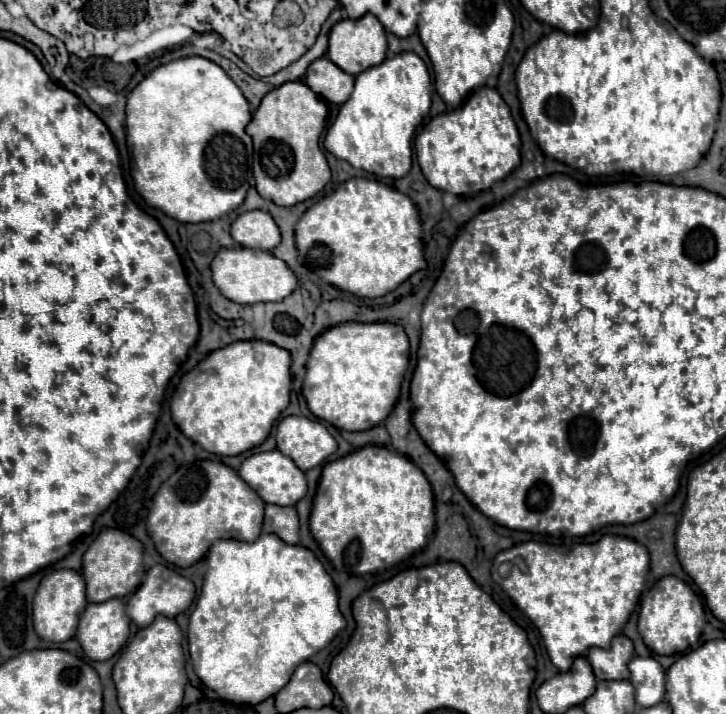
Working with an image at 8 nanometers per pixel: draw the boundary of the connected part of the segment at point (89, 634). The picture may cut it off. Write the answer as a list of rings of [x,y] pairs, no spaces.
[[[120,598],[90,602],[80,616],[76,638],[90,660],[112,658],[128,640],[130,618]]]

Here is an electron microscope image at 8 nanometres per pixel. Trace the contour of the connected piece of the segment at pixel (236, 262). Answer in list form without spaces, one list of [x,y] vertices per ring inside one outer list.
[[[244,246],[222,248],[214,256],[210,268],[212,268],[214,284],[220,288],[220,292],[238,304],[278,302],[296,288],[296,276],[286,266],[286,262],[276,258],[272,252],[264,252],[264,250],[254,250]]]

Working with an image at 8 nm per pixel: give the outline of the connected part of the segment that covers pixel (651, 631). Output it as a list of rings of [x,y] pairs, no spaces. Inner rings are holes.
[[[664,576],[660,578],[640,600],[638,632],[644,644],[656,654],[682,654],[698,646],[704,628],[704,606],[700,596],[680,578]]]

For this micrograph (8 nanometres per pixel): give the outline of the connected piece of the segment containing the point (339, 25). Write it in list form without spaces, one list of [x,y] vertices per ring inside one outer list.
[[[364,14],[358,20],[352,18],[344,18],[340,22],[336,22],[330,30],[330,42],[328,42],[328,58],[342,68],[344,72],[356,76],[362,70],[376,66],[378,62],[382,62],[386,58],[386,30],[384,26],[376,20],[376,16],[372,14]]]

